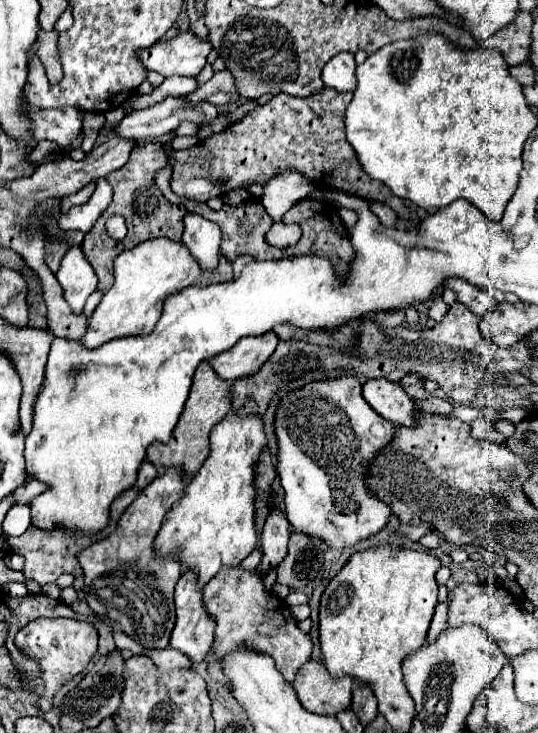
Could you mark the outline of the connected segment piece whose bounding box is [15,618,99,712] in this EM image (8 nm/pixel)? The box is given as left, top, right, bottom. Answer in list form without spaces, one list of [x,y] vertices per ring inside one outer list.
[[[39,618],[39,620],[29,622],[25,628],[17,632],[15,644],[23,650],[25,655],[33,656],[41,662],[45,693],[37,703],[37,707],[42,712],[47,712],[53,707],[55,694],[61,690],[63,684],[67,684],[69,680],[73,680],[73,676],[77,676],[79,672],[87,668],[87,664],[97,652],[97,640],[99,640],[99,634],[93,624],[71,620],[71,618],[49,618],[49,620]]]

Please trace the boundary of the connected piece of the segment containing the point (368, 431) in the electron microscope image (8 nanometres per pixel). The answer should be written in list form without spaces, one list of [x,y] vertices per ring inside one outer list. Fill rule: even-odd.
[[[353,376],[313,382],[297,392],[285,396],[275,418],[275,432],[279,438],[277,472],[285,490],[285,512],[289,524],[303,534],[321,538],[331,548],[353,546],[361,538],[377,534],[389,520],[391,508],[365,488],[365,472],[373,464],[373,456],[393,442],[395,426],[381,418],[361,396],[361,384]]]

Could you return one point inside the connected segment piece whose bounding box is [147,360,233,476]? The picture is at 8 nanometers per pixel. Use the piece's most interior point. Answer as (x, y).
(209, 400)

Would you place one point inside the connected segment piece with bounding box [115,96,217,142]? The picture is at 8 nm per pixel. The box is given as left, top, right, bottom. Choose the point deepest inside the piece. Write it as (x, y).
(156, 121)

